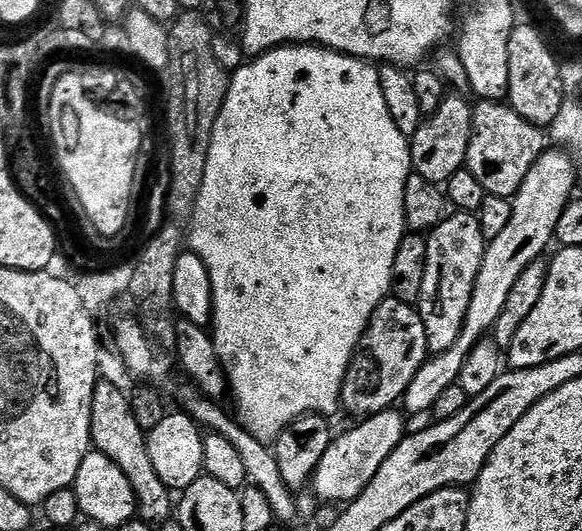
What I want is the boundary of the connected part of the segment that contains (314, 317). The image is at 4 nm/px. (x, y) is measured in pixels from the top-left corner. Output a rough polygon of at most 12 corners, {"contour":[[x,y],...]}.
{"contour":[[376,64],[232,74],[188,244],[245,430],[338,412],[410,138]]}

